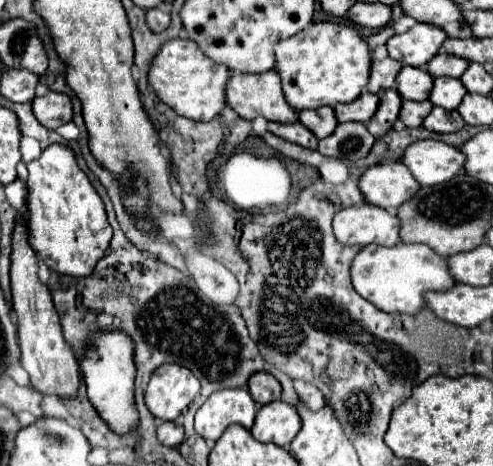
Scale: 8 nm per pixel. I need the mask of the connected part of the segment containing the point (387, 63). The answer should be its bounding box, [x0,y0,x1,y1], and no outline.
[367,57,403,93]

